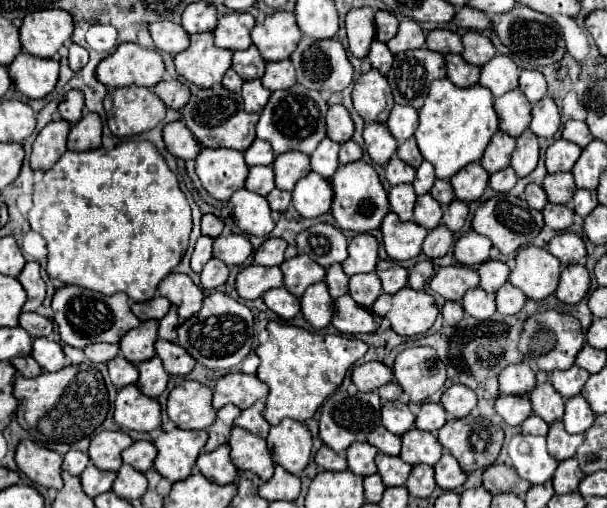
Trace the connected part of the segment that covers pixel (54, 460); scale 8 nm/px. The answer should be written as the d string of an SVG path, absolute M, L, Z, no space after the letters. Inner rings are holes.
M22 440L16 448L16 464L36 486L56 488L56 490L62 488L60 454L48 448L42 448L32 440Z

